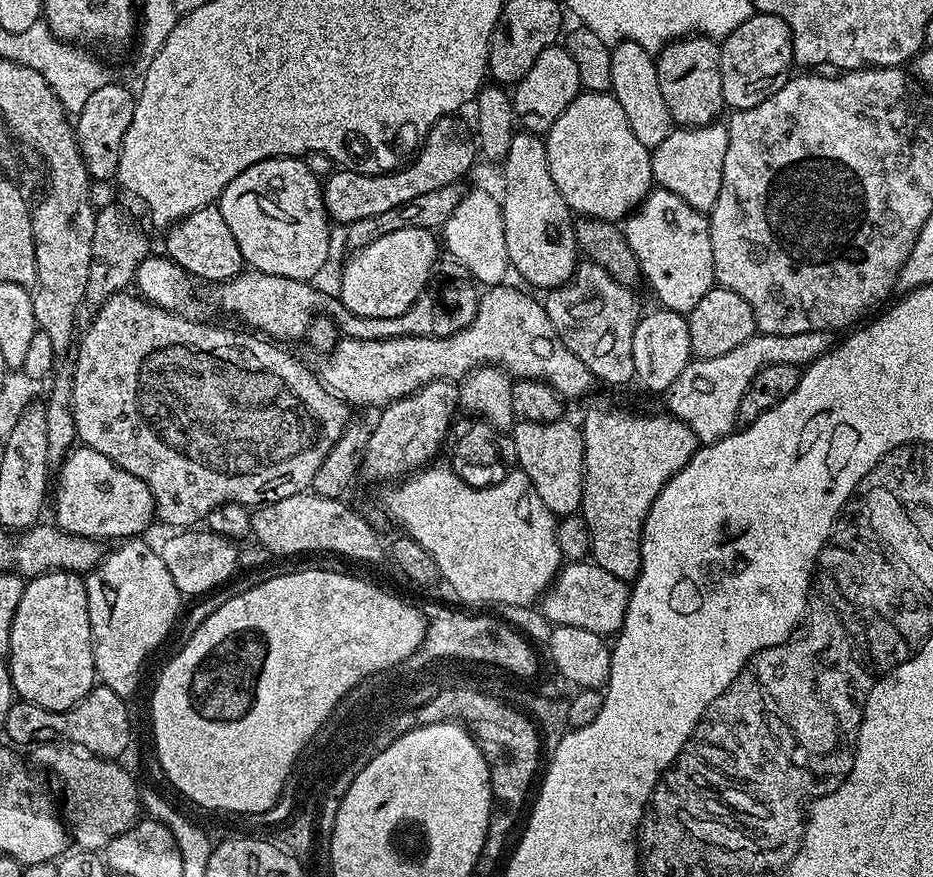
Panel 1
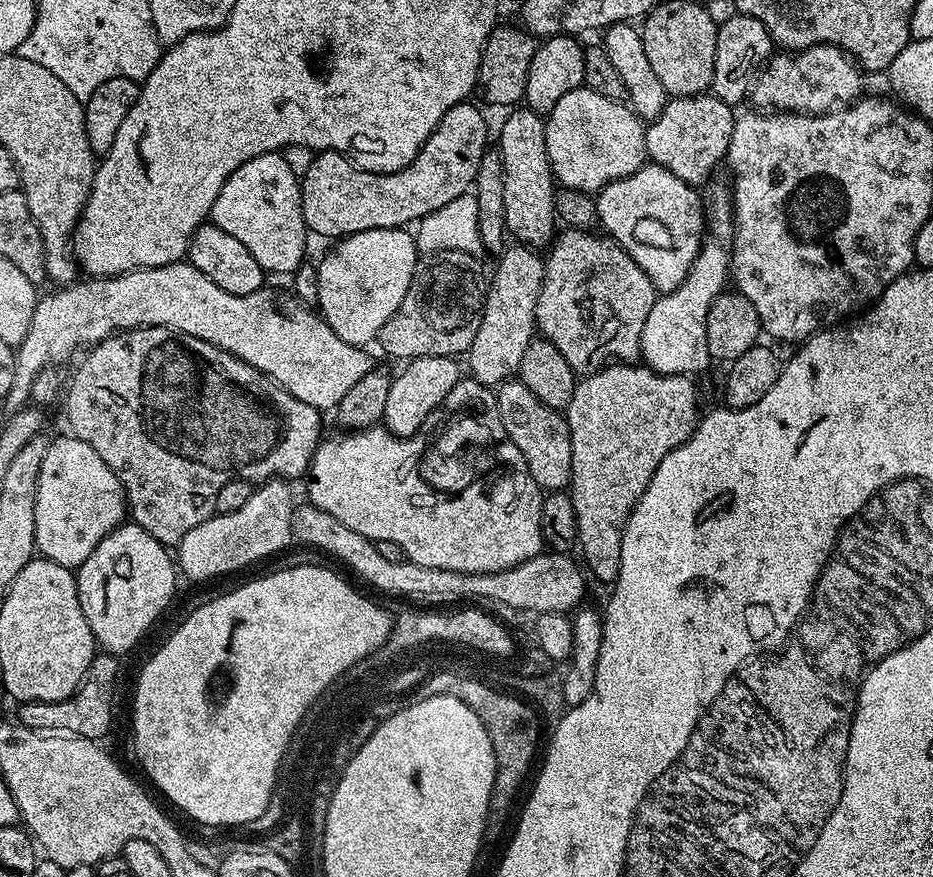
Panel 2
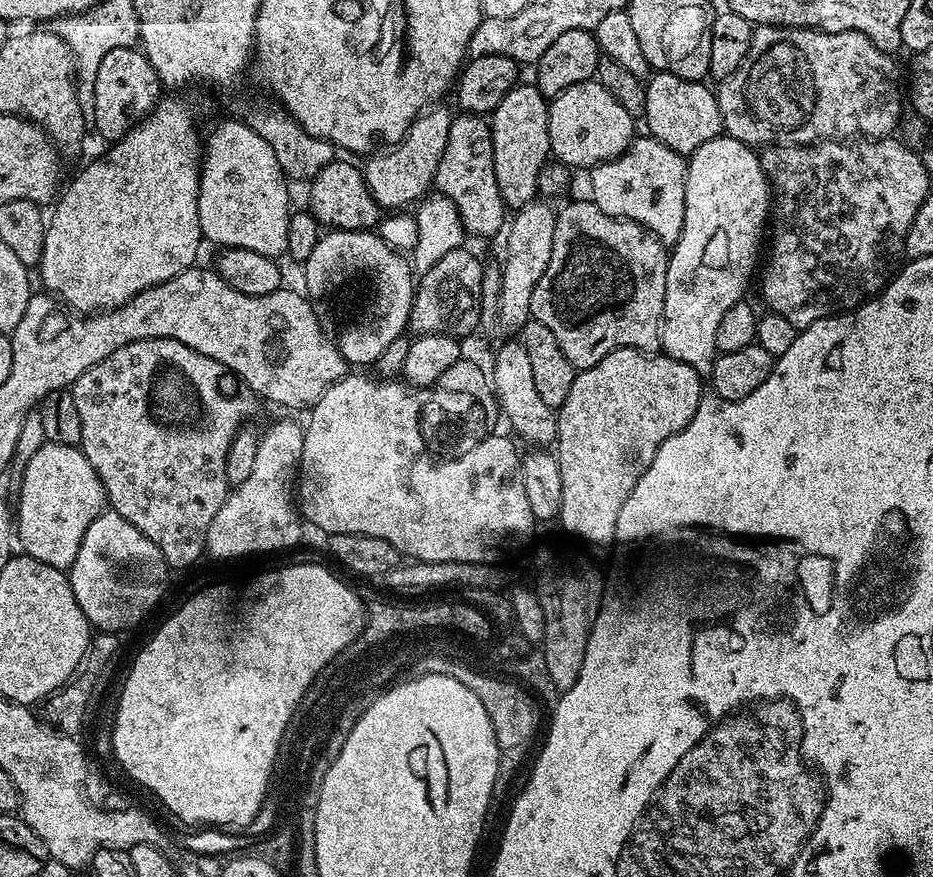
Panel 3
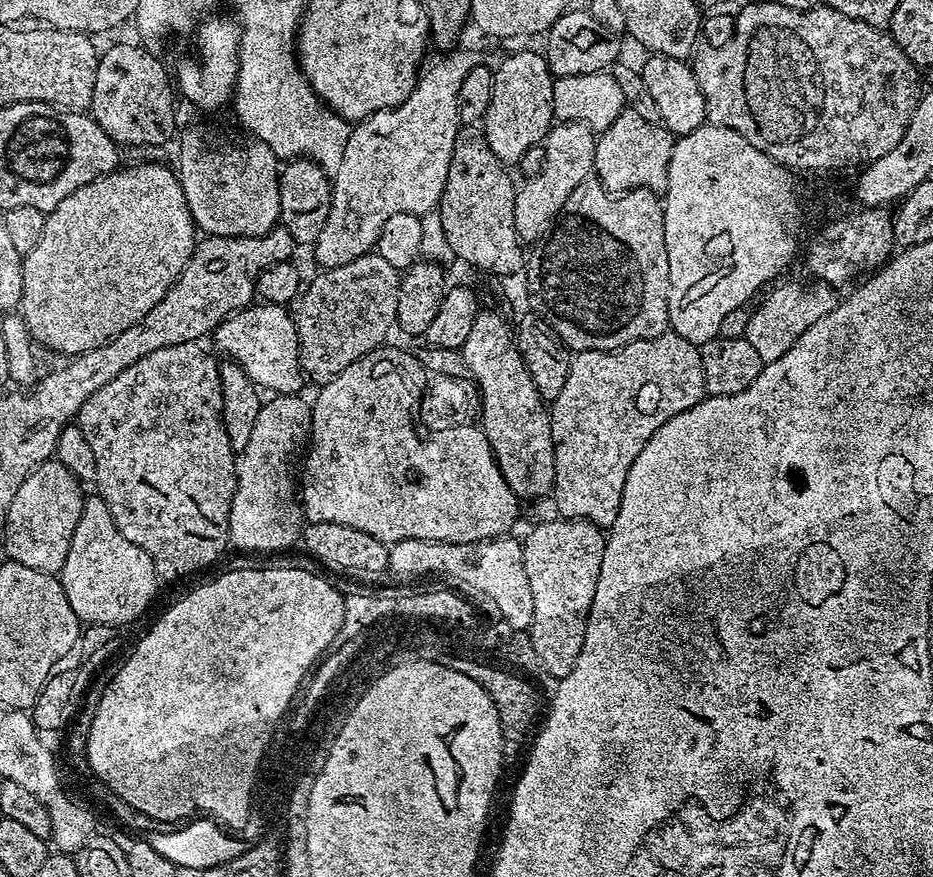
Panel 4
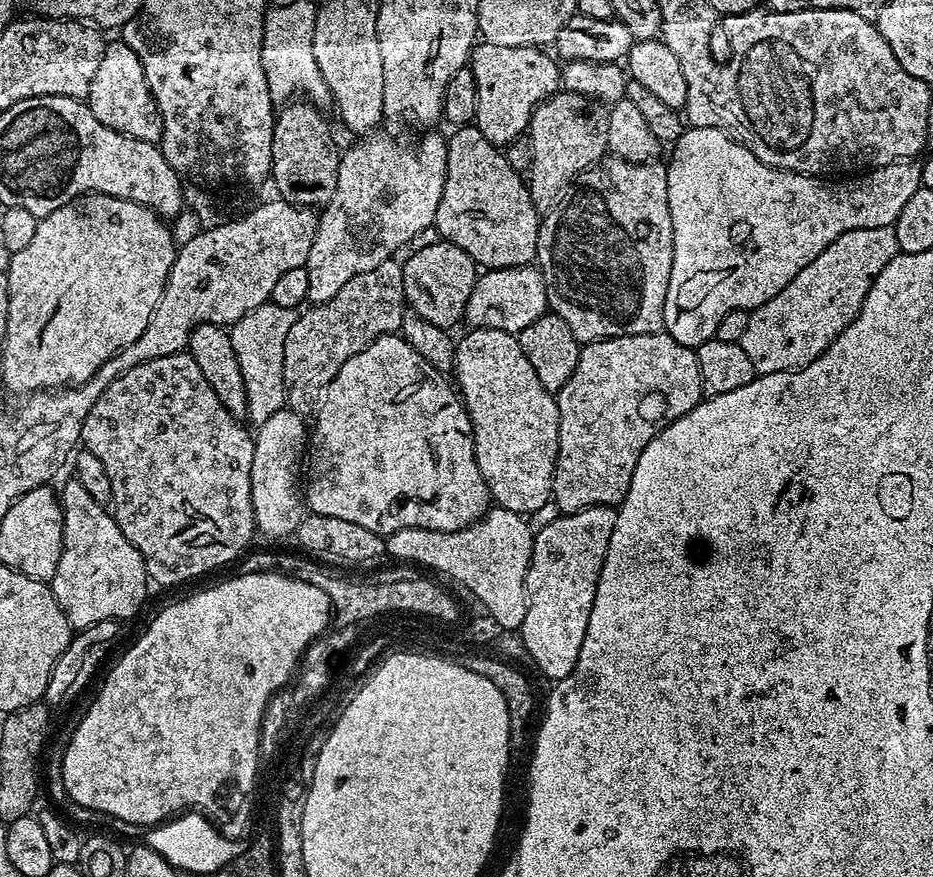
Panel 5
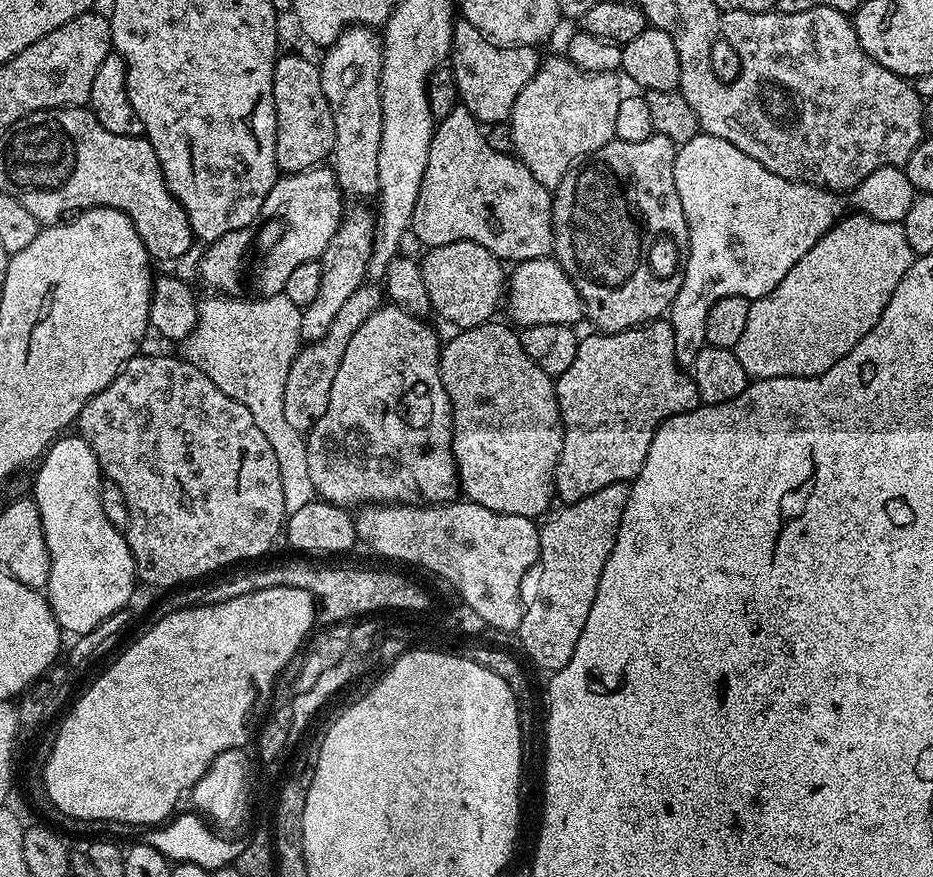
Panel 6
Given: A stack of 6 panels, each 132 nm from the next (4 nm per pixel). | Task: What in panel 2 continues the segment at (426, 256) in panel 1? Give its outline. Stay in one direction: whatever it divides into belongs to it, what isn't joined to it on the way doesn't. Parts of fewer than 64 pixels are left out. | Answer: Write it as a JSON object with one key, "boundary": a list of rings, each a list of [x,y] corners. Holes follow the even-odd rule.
{"boundary":[[[379,228],[355,232],[337,244],[316,272],[318,312],[342,342],[368,346],[410,290],[418,263],[416,242],[413,233],[404,228]]]}

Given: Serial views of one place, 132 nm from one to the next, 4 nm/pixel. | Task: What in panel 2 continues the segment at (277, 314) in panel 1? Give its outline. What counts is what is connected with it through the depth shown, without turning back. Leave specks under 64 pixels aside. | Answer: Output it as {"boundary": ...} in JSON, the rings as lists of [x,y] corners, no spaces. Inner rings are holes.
{"boundary":[[[430,252],[417,263],[416,273],[410,282],[410,290],[406,290],[406,298],[402,298],[402,306],[394,310],[394,314],[382,326],[378,337],[378,345],[388,356],[399,362],[417,360],[423,356],[450,356],[460,358],[467,353],[474,342],[474,334],[478,334],[478,326],[484,313],[484,293],[486,291],[485,265],[478,259],[475,264],[470,252],[453,254],[451,252]]]}

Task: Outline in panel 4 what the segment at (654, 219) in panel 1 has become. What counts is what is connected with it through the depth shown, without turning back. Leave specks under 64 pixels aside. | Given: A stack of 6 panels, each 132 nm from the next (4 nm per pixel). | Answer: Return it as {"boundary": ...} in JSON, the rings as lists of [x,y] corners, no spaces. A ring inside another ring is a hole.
{"boundary":[[[625,107],[624,112],[614,118],[610,127],[596,136],[595,179],[613,194],[625,194],[636,189],[663,193],[668,186],[668,167],[673,143],[672,133],[663,124],[646,122],[646,118],[641,118],[634,114],[634,110]]]}

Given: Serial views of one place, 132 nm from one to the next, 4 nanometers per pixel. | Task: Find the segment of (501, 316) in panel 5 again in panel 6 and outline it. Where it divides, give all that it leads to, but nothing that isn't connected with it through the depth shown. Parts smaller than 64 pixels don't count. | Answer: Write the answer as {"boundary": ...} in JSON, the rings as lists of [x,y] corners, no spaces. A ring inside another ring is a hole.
{"boundary":[[[551,255],[519,261],[513,268],[516,269],[513,272],[511,269],[506,280],[506,308],[508,304],[509,316],[507,319],[513,325],[520,324],[521,329],[547,324],[576,326],[579,325],[579,320],[585,319],[584,303],[578,294],[576,284]]]}

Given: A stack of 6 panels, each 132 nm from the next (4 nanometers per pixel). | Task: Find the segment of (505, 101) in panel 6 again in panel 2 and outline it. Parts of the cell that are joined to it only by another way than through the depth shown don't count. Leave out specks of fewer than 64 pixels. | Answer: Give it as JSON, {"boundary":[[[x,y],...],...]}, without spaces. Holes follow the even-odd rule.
{"boundary":[[[526,106],[517,107],[509,112],[512,113],[505,118],[504,125],[500,128],[500,145],[498,145],[504,167],[506,232],[513,241],[540,250],[543,249],[544,243],[547,245],[553,239],[558,228],[556,214],[558,185],[552,174],[550,158],[546,154],[545,117],[541,113],[530,111]]]}

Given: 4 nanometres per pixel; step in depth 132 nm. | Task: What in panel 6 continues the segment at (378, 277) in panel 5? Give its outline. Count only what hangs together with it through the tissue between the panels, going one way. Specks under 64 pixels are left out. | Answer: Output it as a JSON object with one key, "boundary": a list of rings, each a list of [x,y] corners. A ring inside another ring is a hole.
{"boundary":[[[365,282],[360,285],[350,298],[346,298],[342,310],[338,310],[334,322],[322,334],[322,338],[305,343],[296,353],[290,366],[290,374],[286,374],[286,394],[284,395],[286,422],[294,426],[301,434],[306,434],[326,414],[326,406],[330,402],[330,386],[334,386],[334,374],[338,374],[338,366],[342,363],[342,354],[346,354],[346,346],[350,338],[354,338],[354,330],[370,318],[382,306],[382,288],[379,283]]]}

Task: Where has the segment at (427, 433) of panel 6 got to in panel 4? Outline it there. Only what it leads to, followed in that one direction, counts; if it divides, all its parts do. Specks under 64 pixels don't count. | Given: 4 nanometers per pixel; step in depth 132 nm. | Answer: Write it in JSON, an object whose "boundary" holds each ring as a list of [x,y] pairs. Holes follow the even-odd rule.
{"boundary":[[[381,346],[370,354],[358,358],[358,362],[350,362],[342,374],[323,385],[324,388],[316,396],[310,411],[310,443],[306,448],[306,455],[302,460],[302,475],[298,480],[298,495],[302,501],[304,519],[308,524],[318,522],[338,522],[338,526],[354,526],[354,530],[362,530],[383,544],[394,545],[403,540],[429,540],[430,542],[450,542],[451,544],[465,544],[479,540],[494,540],[513,531],[516,519],[520,516],[522,501],[510,490],[506,478],[502,478],[502,470],[494,458],[494,450],[486,438],[483,427],[460,428],[460,432],[452,432],[444,444],[420,444],[416,436],[412,436],[412,424],[408,424],[408,404],[416,400],[416,388],[420,388],[420,376],[416,371],[421,368],[419,359],[400,348]]]}

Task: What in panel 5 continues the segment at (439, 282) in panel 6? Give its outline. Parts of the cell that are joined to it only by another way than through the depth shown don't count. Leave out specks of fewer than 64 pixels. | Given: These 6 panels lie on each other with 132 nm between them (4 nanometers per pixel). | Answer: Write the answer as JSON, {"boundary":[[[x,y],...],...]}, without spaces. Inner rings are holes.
{"boundary":[[[437,239],[430,246],[413,249],[410,256],[403,261],[403,292],[407,307],[420,317],[439,328],[453,329],[454,325],[463,321],[466,302],[470,298],[470,290],[474,290],[478,266],[464,250],[459,249],[448,240]]]}

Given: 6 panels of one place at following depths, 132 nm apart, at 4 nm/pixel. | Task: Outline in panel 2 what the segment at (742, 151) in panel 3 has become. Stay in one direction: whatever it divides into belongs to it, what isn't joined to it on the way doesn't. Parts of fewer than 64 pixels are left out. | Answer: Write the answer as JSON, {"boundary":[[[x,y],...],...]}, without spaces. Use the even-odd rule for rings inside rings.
{"boundary":[[[715,184],[711,185],[712,193],[706,196],[708,237],[704,241],[704,247],[700,249],[694,266],[690,266],[686,282],[682,282],[678,290],[657,295],[650,314],[646,314],[646,326],[642,326],[641,357],[653,365],[663,366],[667,371],[677,374],[704,372],[708,364],[710,365],[709,357],[698,347],[698,334],[706,330],[706,314],[714,298],[718,298],[721,292],[725,291],[730,280],[730,241],[734,227],[732,202],[729,189],[725,185],[723,188],[722,185]]]}

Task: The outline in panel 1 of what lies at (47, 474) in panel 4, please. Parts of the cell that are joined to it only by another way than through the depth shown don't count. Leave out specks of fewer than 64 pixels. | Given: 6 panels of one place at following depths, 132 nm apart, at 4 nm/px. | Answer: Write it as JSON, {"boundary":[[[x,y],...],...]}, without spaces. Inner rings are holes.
{"boundary":[[[76,446],[64,457],[60,468],[60,481],[55,481],[54,496],[56,492],[56,527],[82,538],[109,542],[120,542],[125,538],[136,538],[147,530],[156,520],[156,503],[154,494],[150,494],[150,486],[142,478],[134,478],[126,470],[122,470],[106,454],[98,454],[98,450]]]}

